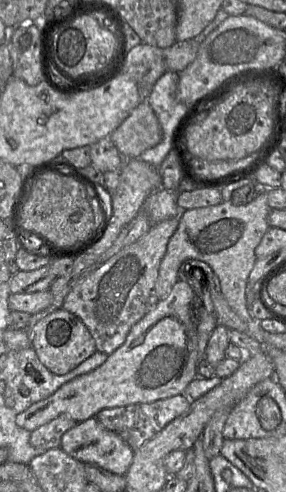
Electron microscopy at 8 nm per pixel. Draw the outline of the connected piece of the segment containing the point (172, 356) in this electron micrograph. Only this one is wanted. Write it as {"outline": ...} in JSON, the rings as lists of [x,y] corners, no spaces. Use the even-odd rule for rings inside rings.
{"outline":[[[178,280],[169,295],[159,300],[156,306],[133,326],[123,345],[108,355],[101,366],[64,384],[48,398],[32,404],[16,416],[16,425],[32,432],[58,417],[68,417],[79,423],[95,417],[103,409],[152,403],[184,394],[189,383],[198,376],[196,320],[193,317],[194,299],[195,295],[190,284]]]}

